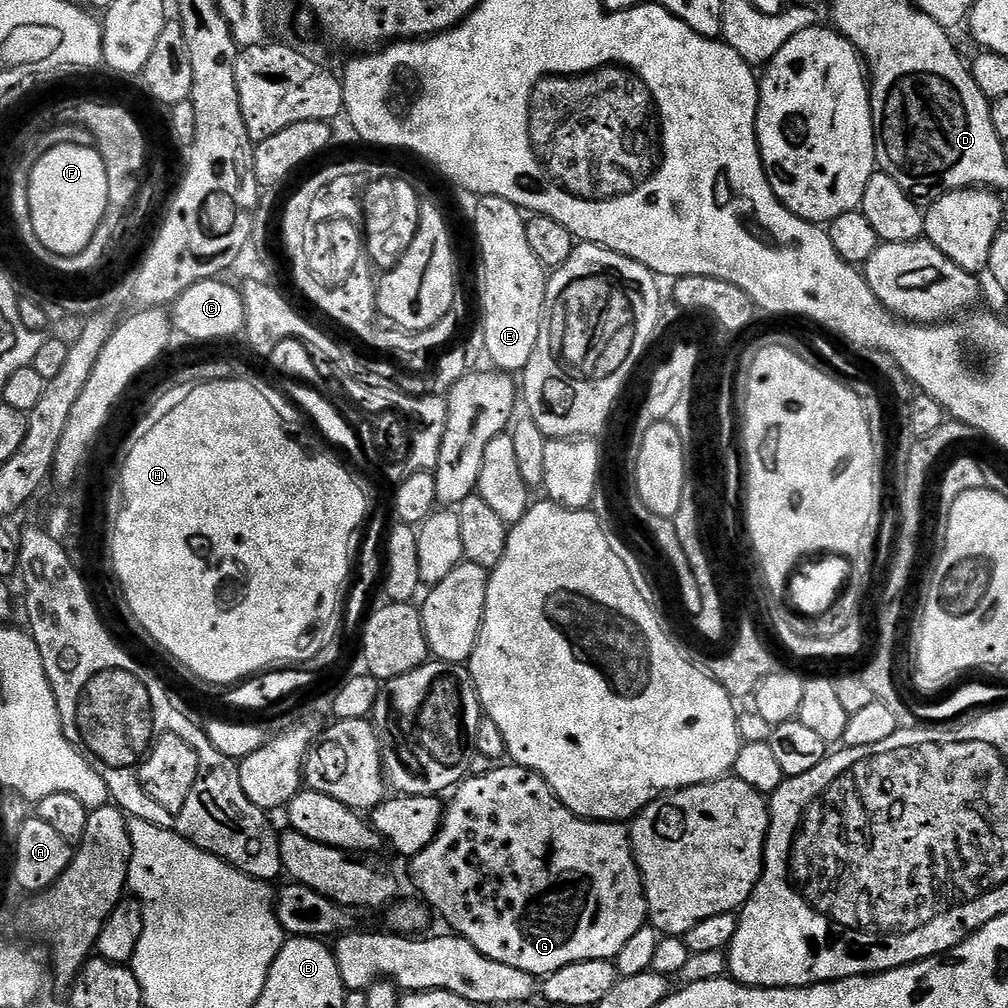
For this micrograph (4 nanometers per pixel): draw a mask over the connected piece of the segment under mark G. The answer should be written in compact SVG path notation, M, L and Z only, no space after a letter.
M519 766L493 767L490 774L468 776L451 793L452 801L447 801L444 809L444 822L440 831L418 855L411 857L412 880L421 892L423 903L433 913L436 912L449 924L455 935L469 940L486 958L494 958L494 962L506 962L506 966L518 966L518 970L526 970L532 976L543 978L552 972L562 970L562 966L570 966L574 962L587 960L615 961L618 950L626 946L626 941L645 927L648 920L648 903L644 897L644 883L632 856L630 832L623 823L605 822L603 820L585 820L583 816L575 816L565 804L556 797L552 788L537 772Z

